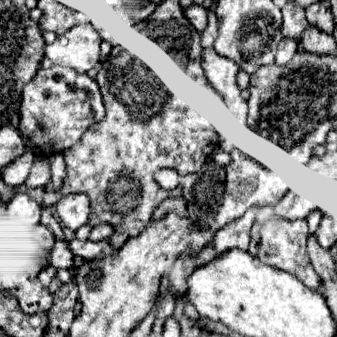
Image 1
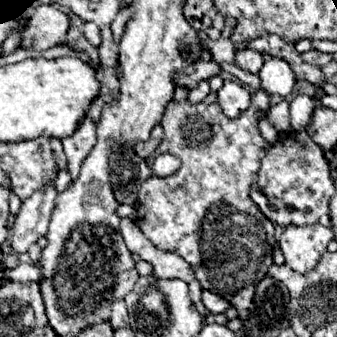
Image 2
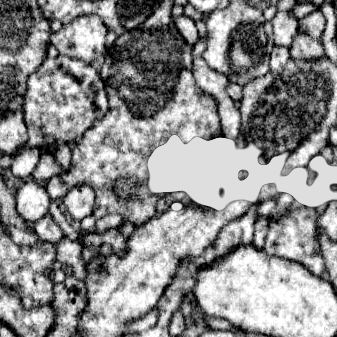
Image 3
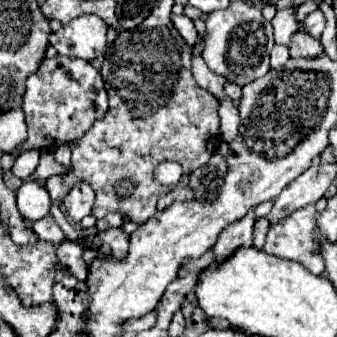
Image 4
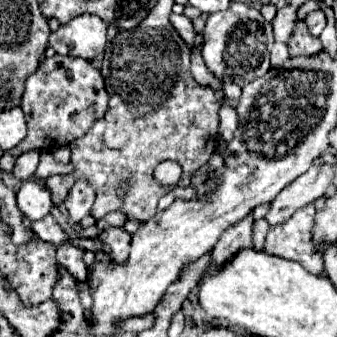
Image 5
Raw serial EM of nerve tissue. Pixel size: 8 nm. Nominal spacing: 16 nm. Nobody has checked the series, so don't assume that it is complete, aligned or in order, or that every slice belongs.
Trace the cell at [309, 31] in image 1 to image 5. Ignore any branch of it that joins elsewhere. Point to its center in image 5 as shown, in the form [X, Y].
[302, 43]

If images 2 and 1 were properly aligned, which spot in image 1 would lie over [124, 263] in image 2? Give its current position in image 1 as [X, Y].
[257, 95]

